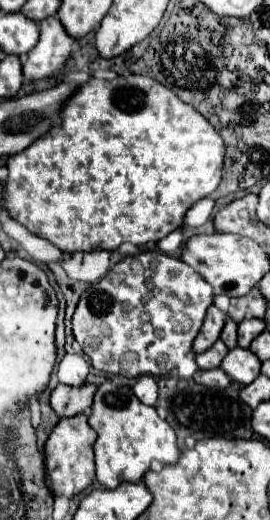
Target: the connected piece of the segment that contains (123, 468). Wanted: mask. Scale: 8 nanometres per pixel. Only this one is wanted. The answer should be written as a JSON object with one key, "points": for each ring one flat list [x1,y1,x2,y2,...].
{"points":[[105,381,97,387,89,425,97,431,97,439,93,443,97,481,107,489,115,489,125,481,139,483,153,461,159,461,161,465,173,465,179,459,175,431,157,415,155,407,143,405,125,385,119,387,113,381]]}

